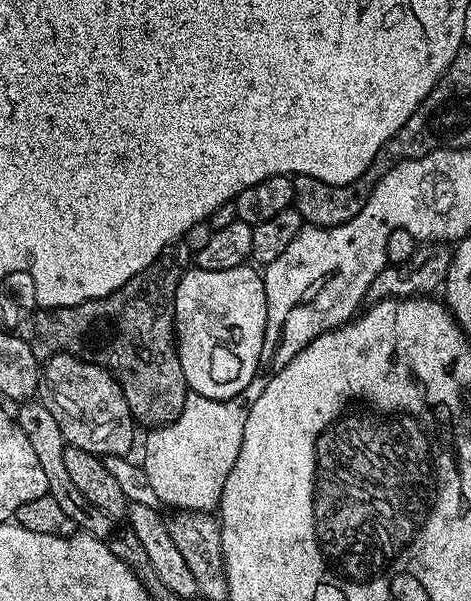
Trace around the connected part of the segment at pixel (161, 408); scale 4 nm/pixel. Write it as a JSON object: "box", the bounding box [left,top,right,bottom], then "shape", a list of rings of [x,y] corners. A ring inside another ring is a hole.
{"box":[35,242,193,430],"shape":[[[176,242],[162,252],[148,268],[129,278],[129,282],[125,282],[125,286],[117,291],[101,298],[93,298],[89,302],[81,302],[77,306],[40,311],[40,316],[35,320],[38,347],[43,347],[47,354],[68,352],[71,356],[79,356],[110,372],[125,394],[136,425],[143,427],[144,424],[144,429],[150,430],[172,424],[181,414],[189,395],[185,374],[181,374],[175,338],[175,294],[177,282],[181,280],[192,260],[193,253],[188,250],[187,245]]]}

